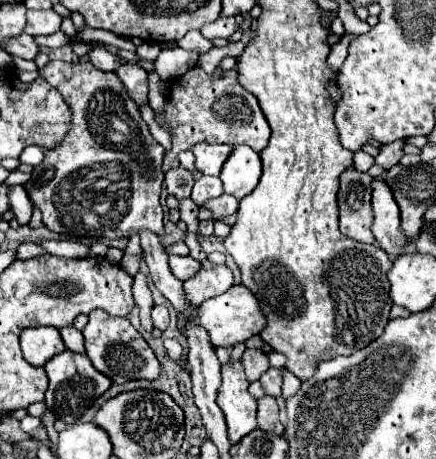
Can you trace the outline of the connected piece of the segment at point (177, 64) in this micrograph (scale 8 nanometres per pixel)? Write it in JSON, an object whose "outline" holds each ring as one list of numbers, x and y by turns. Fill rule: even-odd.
{"outline":[[181,47,175,49,163,49,159,57,155,59,155,69,161,75,163,81,171,81,173,77,179,77,181,73,187,73,193,65,197,65,199,55,185,51]]}

